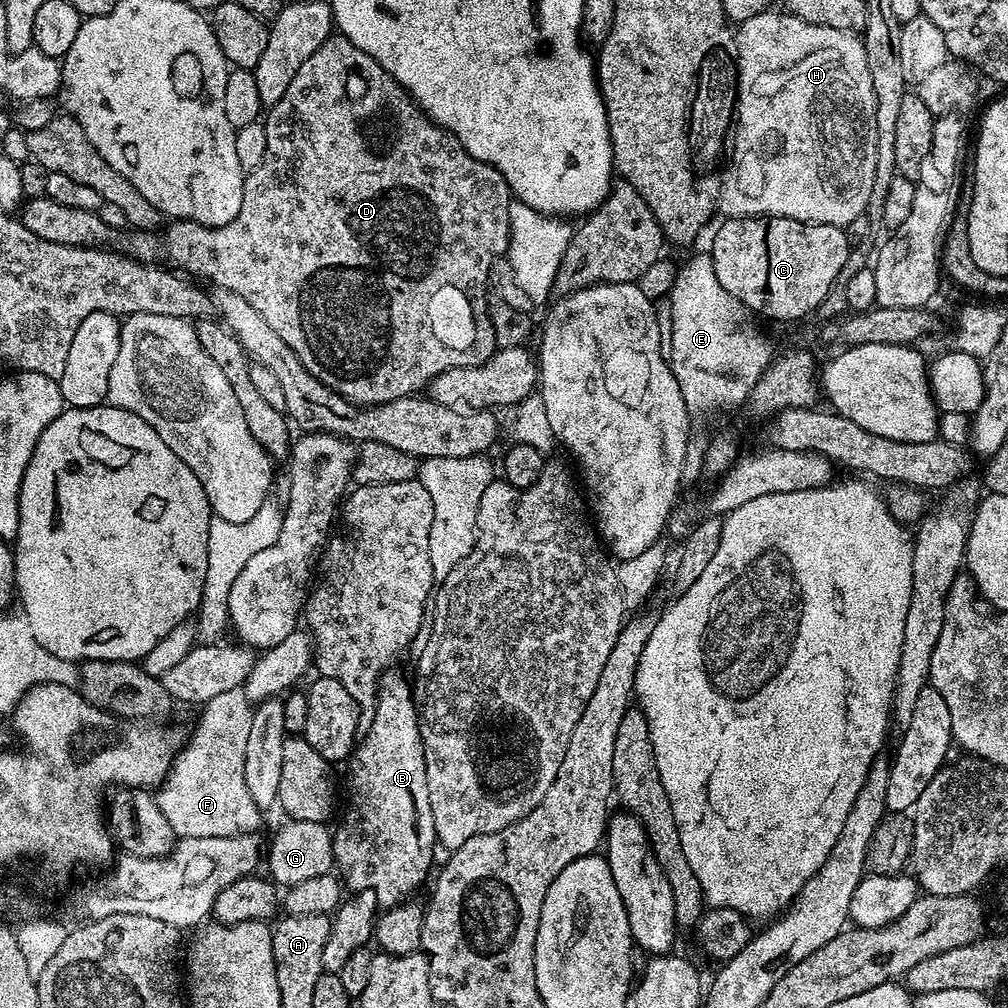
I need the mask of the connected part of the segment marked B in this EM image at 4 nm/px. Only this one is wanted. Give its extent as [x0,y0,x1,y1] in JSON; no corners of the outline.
[332,670,438,910]

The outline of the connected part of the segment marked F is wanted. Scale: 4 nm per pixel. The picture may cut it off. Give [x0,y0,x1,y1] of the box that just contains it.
[156,685,262,837]

